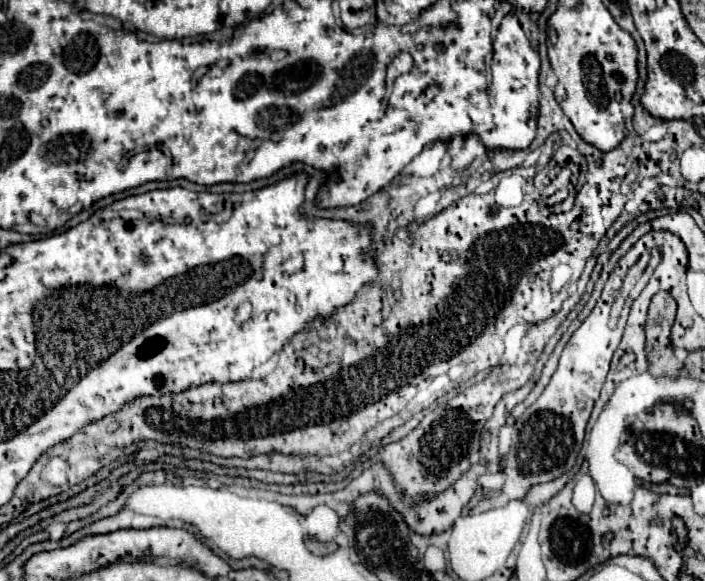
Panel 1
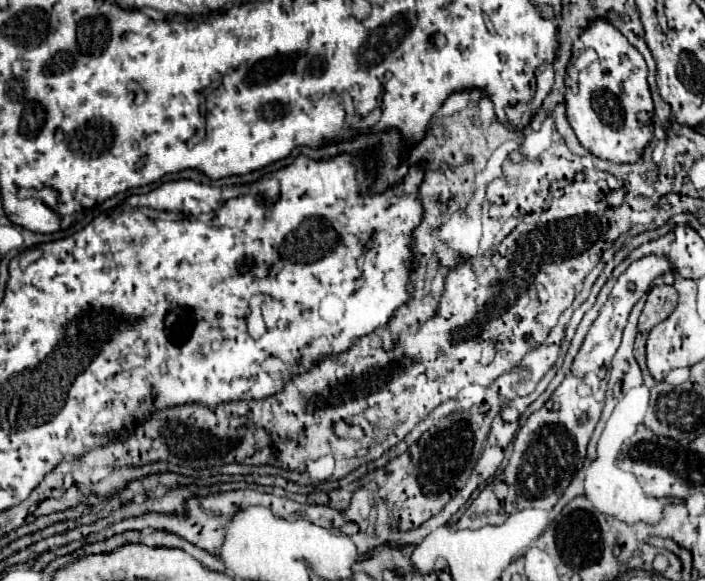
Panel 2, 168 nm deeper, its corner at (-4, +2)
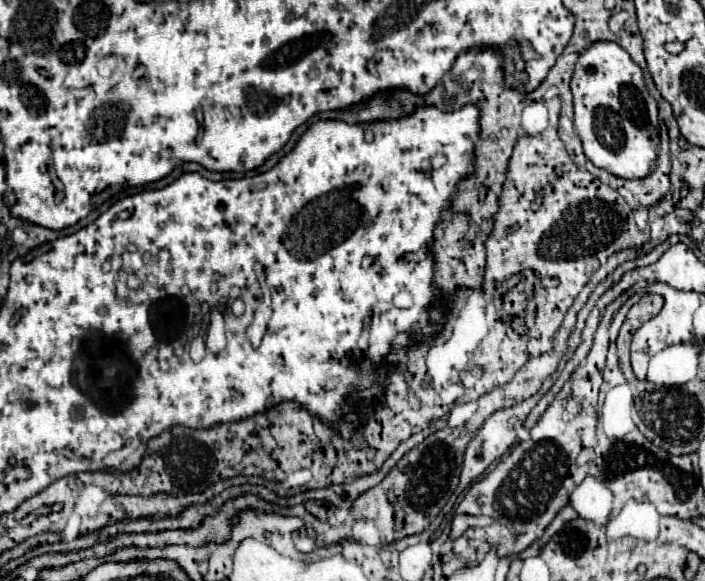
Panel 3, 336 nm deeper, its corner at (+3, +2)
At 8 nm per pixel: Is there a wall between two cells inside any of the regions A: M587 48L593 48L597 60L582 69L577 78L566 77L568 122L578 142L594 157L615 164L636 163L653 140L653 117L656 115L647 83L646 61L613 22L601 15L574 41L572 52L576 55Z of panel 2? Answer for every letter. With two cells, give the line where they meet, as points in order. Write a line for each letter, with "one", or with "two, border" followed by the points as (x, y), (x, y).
A: one

